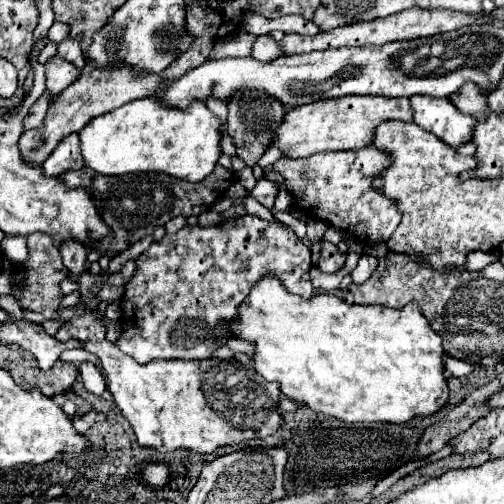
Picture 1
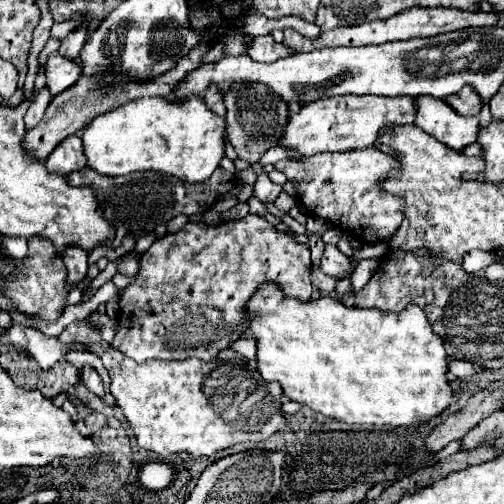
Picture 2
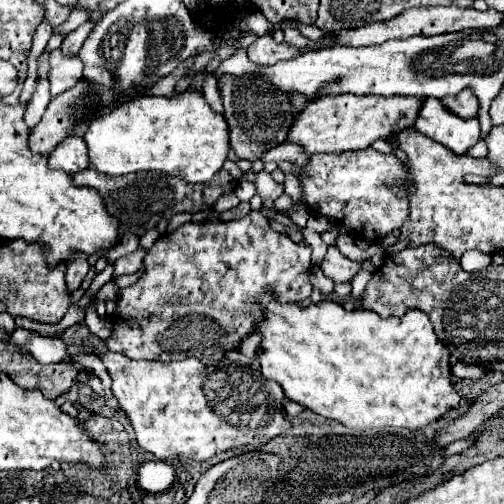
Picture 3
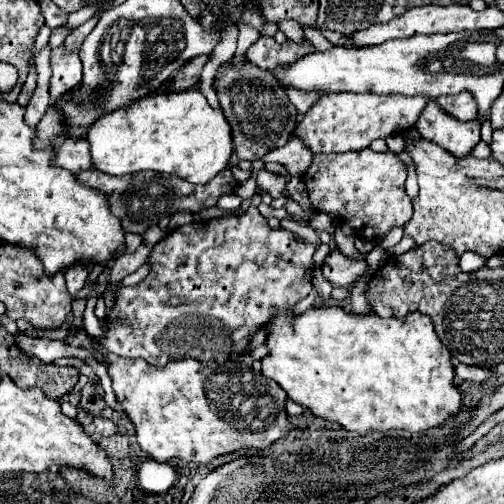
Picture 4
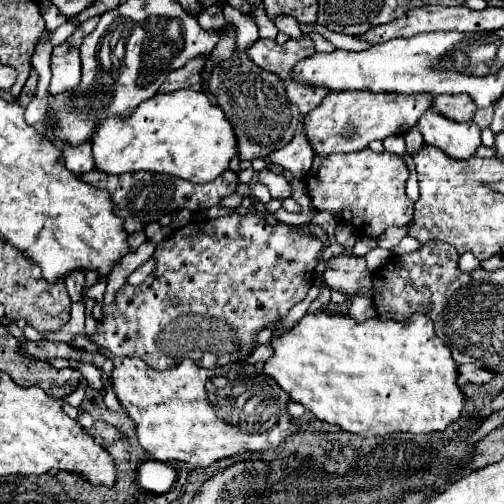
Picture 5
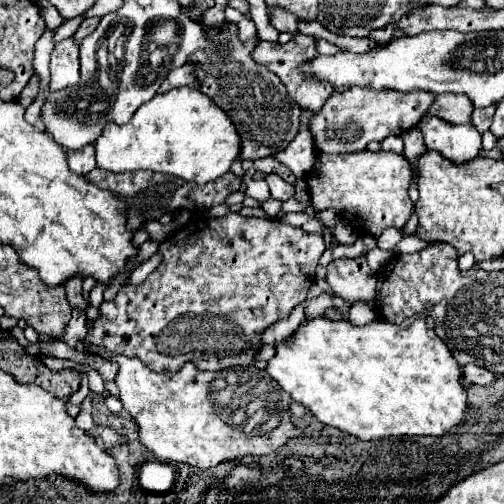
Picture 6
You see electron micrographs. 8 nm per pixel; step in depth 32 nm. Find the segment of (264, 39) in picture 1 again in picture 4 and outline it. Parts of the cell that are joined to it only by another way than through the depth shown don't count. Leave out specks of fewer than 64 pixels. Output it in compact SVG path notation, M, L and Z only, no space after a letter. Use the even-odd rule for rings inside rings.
M262 36L248 48L246 58L264 70L272 70L294 64L301 57L314 51L314 47L308 47L308 43L286 41L279 45L274 38Z

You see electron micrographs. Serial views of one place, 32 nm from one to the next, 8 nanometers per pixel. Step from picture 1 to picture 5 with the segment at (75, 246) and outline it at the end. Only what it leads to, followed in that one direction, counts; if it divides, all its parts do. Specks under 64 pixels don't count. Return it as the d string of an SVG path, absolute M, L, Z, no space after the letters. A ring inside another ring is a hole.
M72 272L64 280L68 296L72 302L82 302L82 290L84 290L84 272Z

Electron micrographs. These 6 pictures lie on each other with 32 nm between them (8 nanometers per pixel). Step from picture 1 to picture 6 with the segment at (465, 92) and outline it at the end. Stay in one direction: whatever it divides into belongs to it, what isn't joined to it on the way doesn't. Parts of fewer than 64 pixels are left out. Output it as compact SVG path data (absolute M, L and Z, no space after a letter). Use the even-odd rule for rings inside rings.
M440 94L436 96L436 102L426 112L428 116L440 116L440 120L448 124L468 124L472 116L472 102L468 102L468 96L464 94Z

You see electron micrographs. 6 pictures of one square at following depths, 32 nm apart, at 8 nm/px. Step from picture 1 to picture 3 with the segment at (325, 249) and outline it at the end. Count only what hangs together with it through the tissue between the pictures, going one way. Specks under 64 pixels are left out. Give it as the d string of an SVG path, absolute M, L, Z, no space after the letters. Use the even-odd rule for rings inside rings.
M330 246L320 268L322 268L324 276L328 276L336 284L340 284L340 282L352 282L352 278L358 274L360 266L362 266L360 262L348 260L344 254L340 254L340 250L336 246Z

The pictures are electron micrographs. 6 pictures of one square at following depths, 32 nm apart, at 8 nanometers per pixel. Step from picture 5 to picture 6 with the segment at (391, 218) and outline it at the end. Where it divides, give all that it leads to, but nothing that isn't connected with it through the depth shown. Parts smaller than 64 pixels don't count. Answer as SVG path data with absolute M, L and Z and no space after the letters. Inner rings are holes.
M354 152L354 154L318 154L312 174L308 176L308 192L316 212L336 208L352 224L368 224L364 234L378 238L386 228L402 228L414 208L408 196L412 182L410 162L396 152Z

